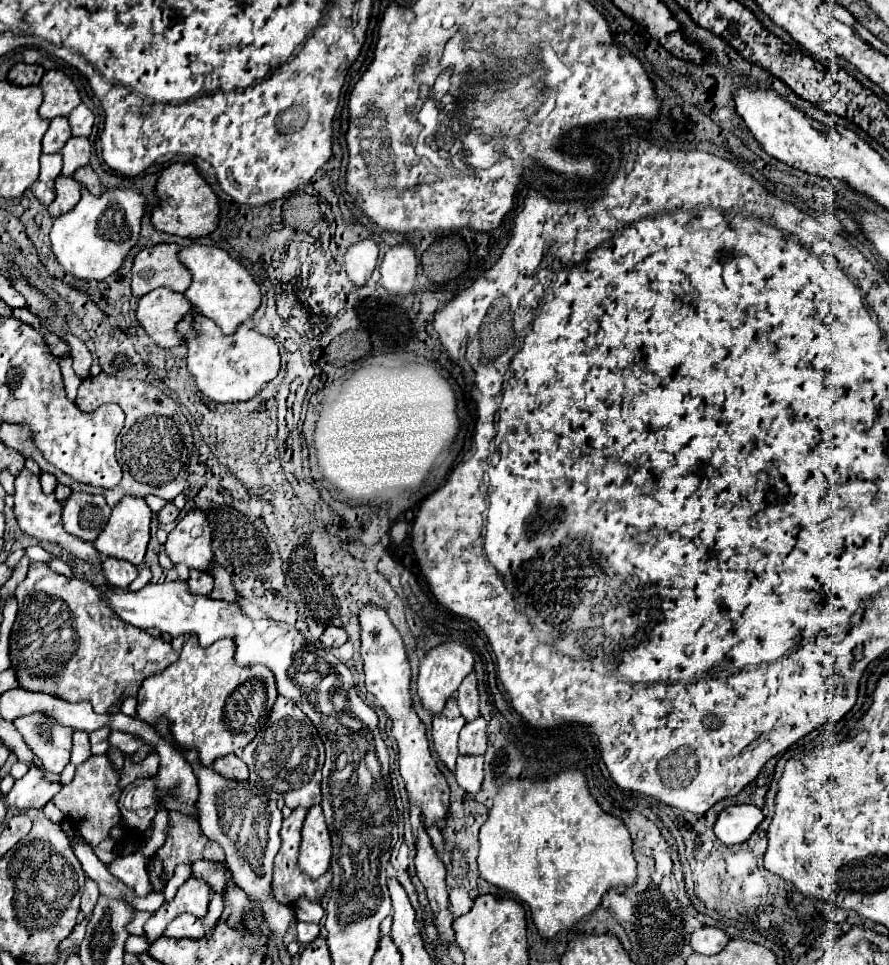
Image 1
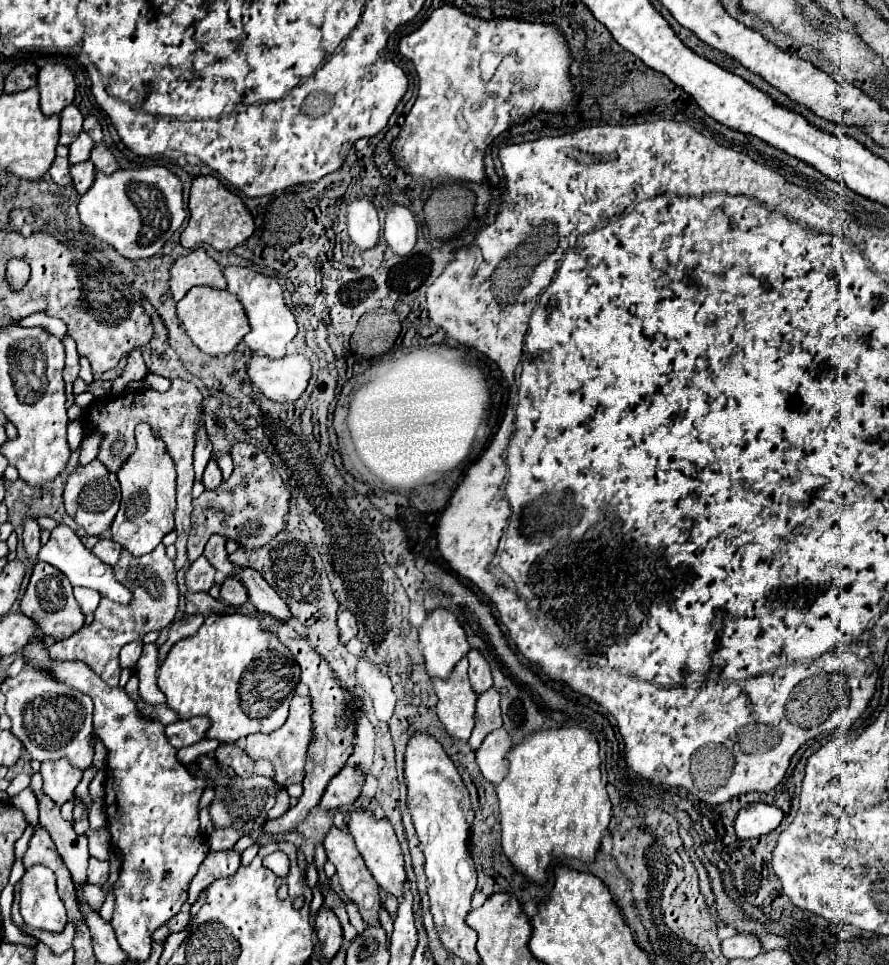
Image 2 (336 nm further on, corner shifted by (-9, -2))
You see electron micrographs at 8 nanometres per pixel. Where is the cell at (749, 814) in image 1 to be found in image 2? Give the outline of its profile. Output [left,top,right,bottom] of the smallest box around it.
[736,804,784,840]

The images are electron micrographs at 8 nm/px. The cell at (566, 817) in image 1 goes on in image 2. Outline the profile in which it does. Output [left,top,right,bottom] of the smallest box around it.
[496,726,612,884]

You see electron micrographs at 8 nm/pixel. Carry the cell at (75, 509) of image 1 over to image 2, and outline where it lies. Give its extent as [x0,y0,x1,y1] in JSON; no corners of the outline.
[62,460,120,536]

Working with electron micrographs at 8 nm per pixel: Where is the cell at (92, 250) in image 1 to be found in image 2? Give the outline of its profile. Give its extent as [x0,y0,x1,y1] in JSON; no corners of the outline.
[70,160,186,260]

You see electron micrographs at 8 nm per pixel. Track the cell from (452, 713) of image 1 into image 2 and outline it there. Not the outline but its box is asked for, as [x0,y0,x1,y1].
[432,656,476,740]

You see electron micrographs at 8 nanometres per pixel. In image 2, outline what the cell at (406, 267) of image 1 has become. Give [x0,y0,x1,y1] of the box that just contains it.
[384,204,418,256]

